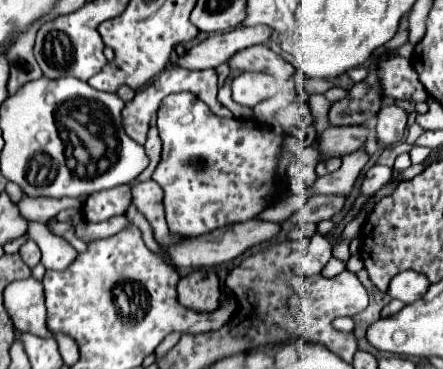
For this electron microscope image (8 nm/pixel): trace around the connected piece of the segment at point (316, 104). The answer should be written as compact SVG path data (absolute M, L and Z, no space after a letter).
M322 94L310 96L310 110L312 110L312 118L314 118L314 128L316 128L318 132L324 132L324 130L330 126L328 112L330 112L332 104L334 104L334 102L326 100Z

